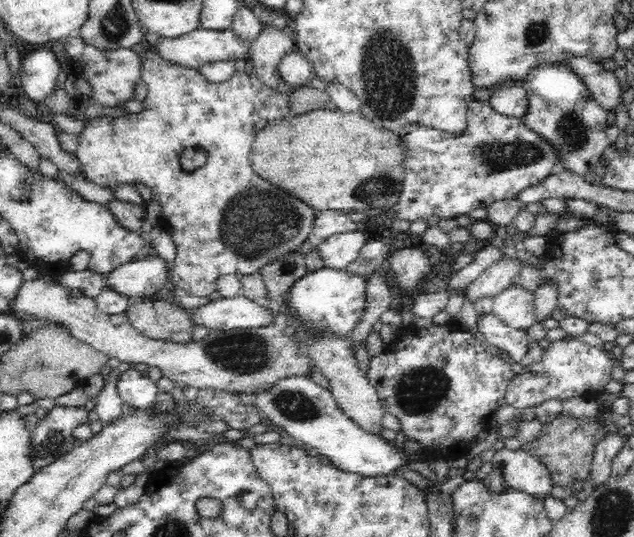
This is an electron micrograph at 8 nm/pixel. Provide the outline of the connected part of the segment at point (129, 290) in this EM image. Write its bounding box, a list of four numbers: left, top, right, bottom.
[105,249,168,300]

